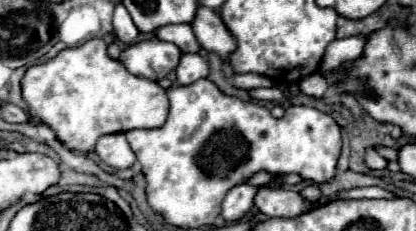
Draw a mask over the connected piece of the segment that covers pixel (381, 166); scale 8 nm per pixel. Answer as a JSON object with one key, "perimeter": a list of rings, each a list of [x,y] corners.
{"perimeter":[[[367,150],[367,156],[365,156],[365,162],[369,168],[373,170],[385,170],[387,168],[387,160],[377,152],[377,150]]]}

